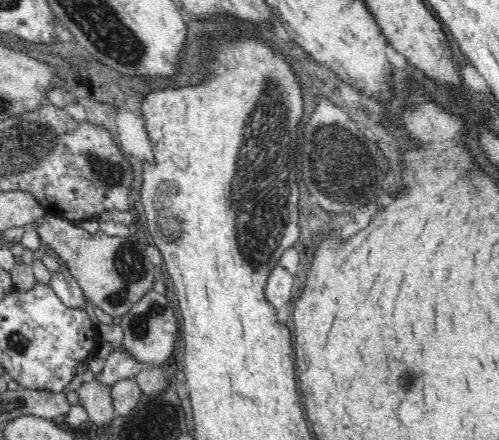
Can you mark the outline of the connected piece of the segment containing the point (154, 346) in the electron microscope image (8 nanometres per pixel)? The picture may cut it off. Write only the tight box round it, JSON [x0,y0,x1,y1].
[97,303,179,365]

